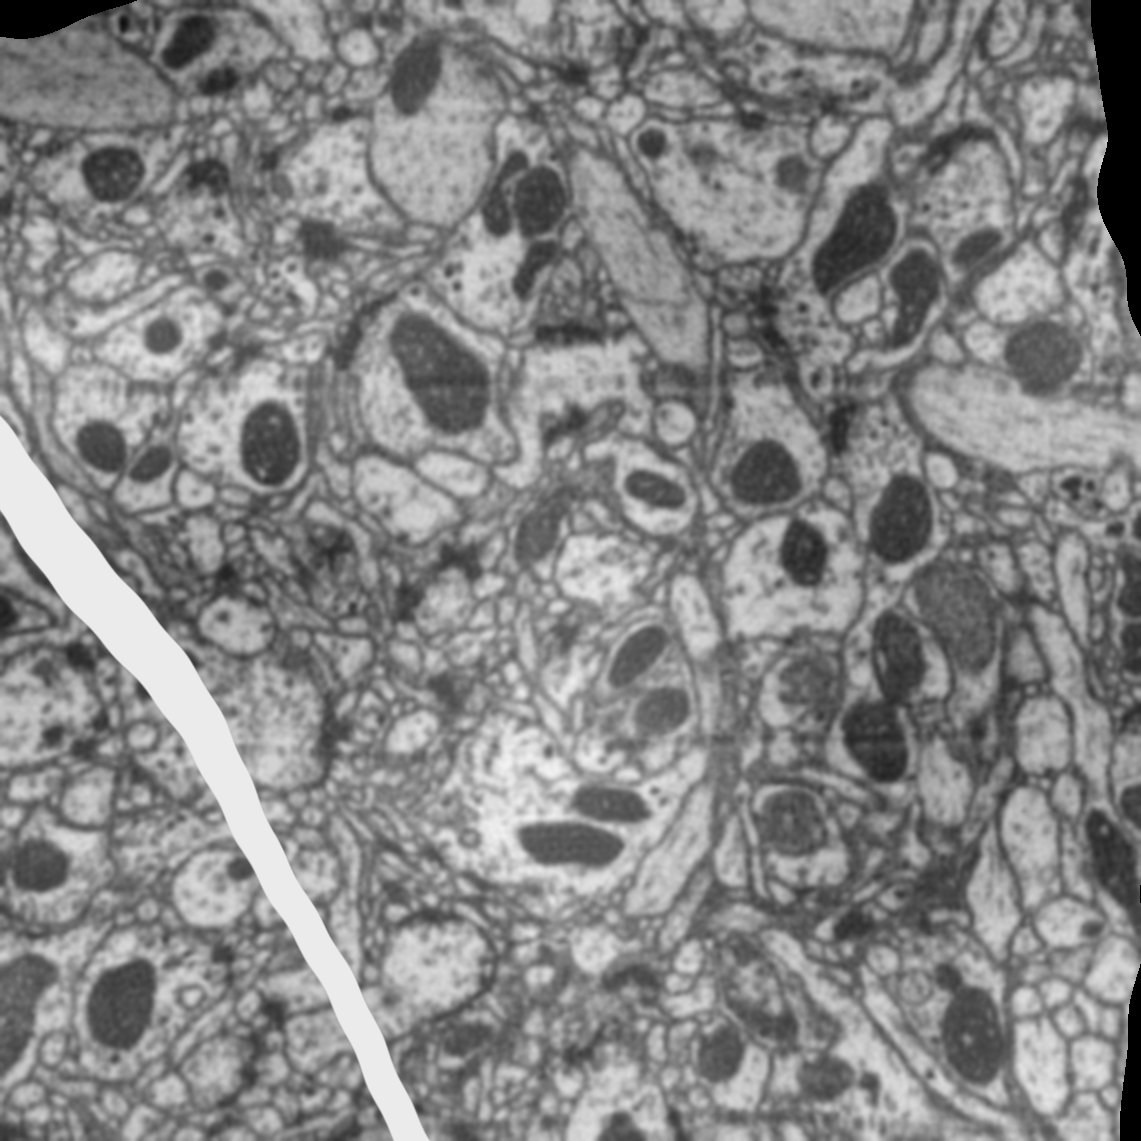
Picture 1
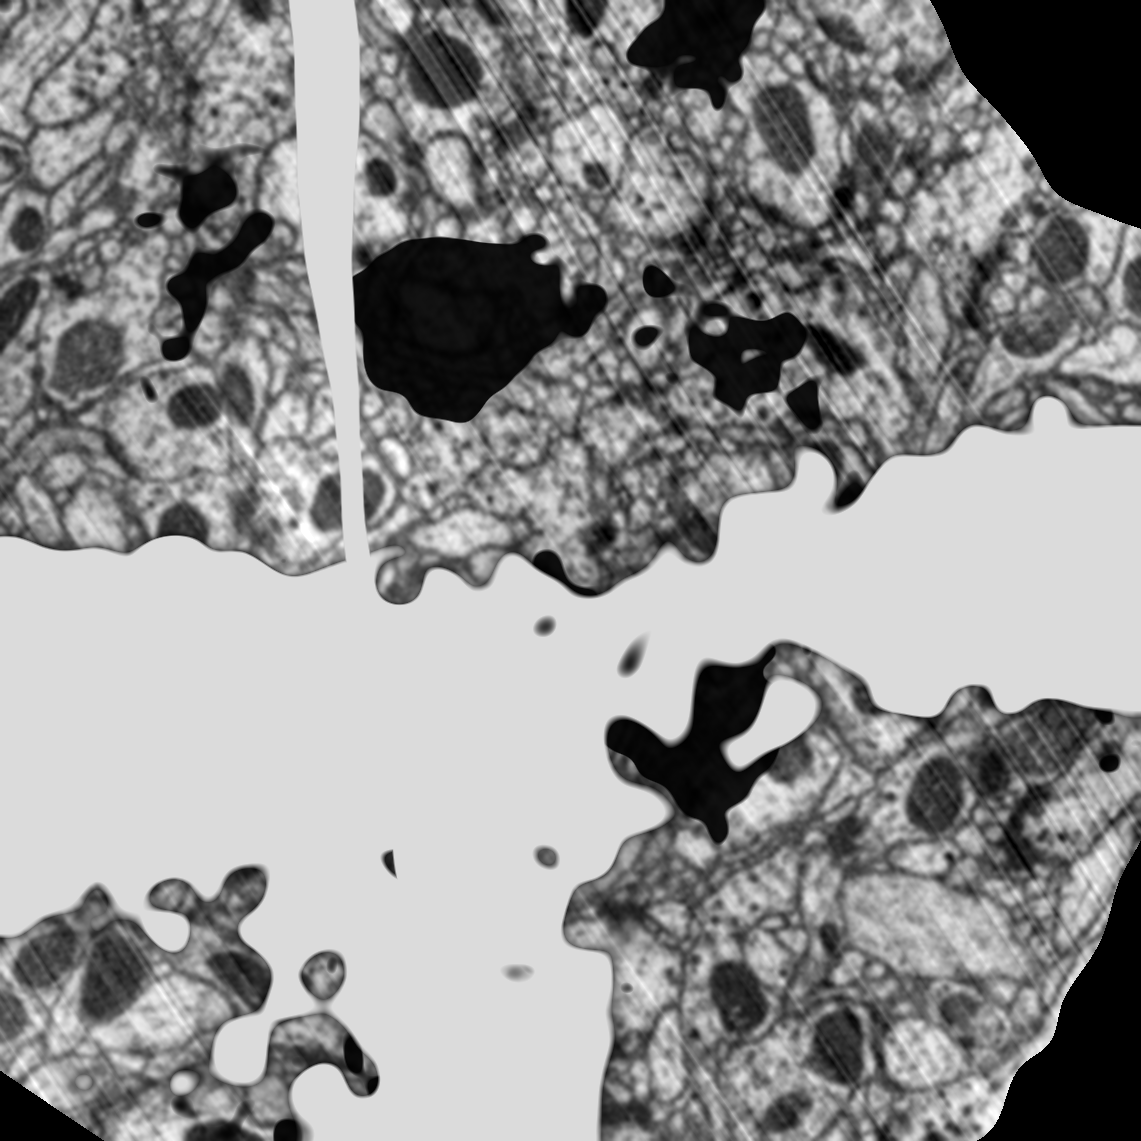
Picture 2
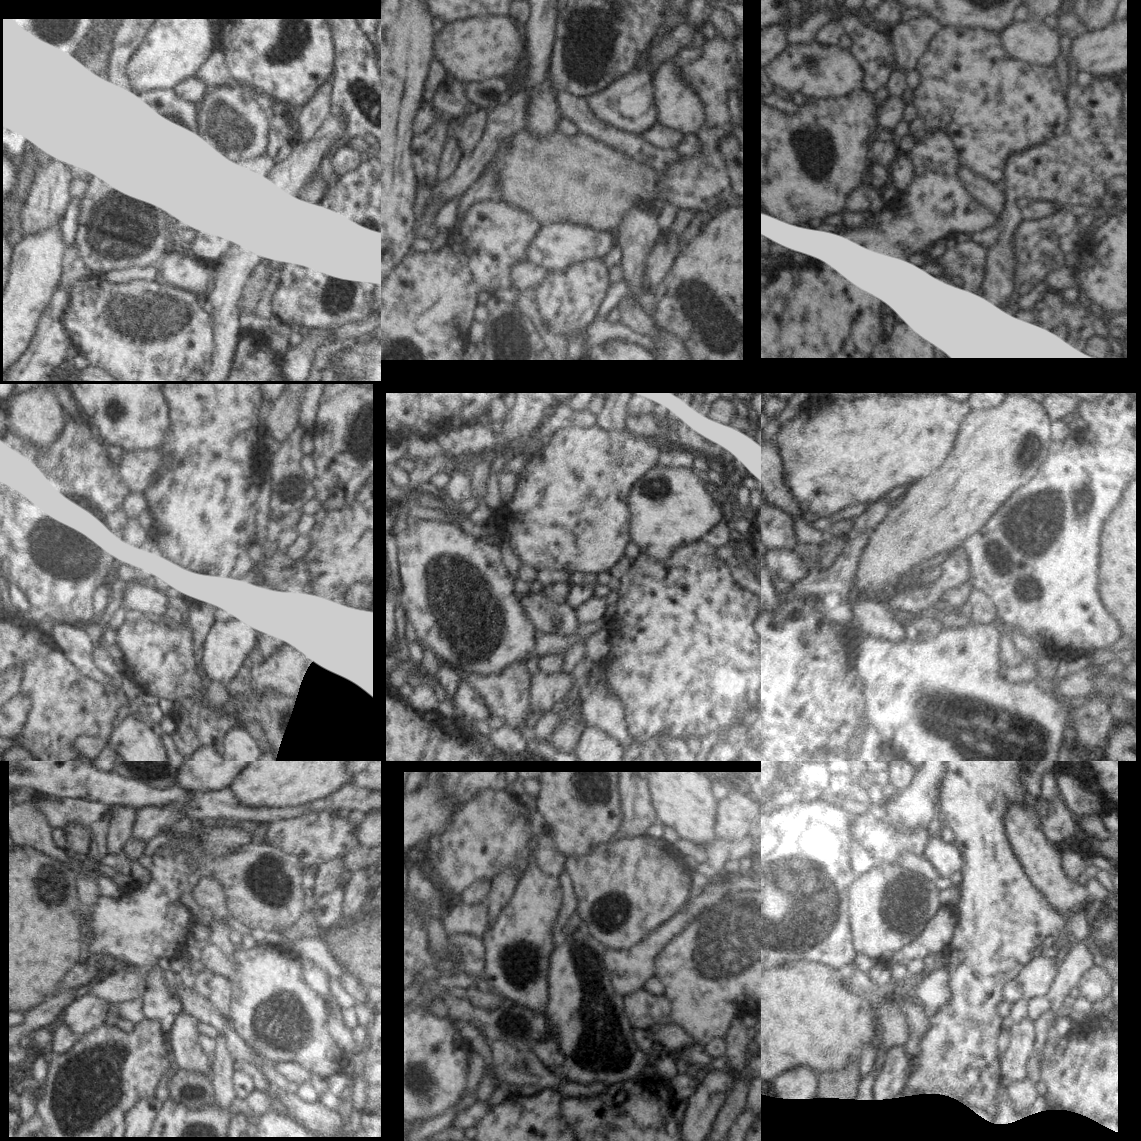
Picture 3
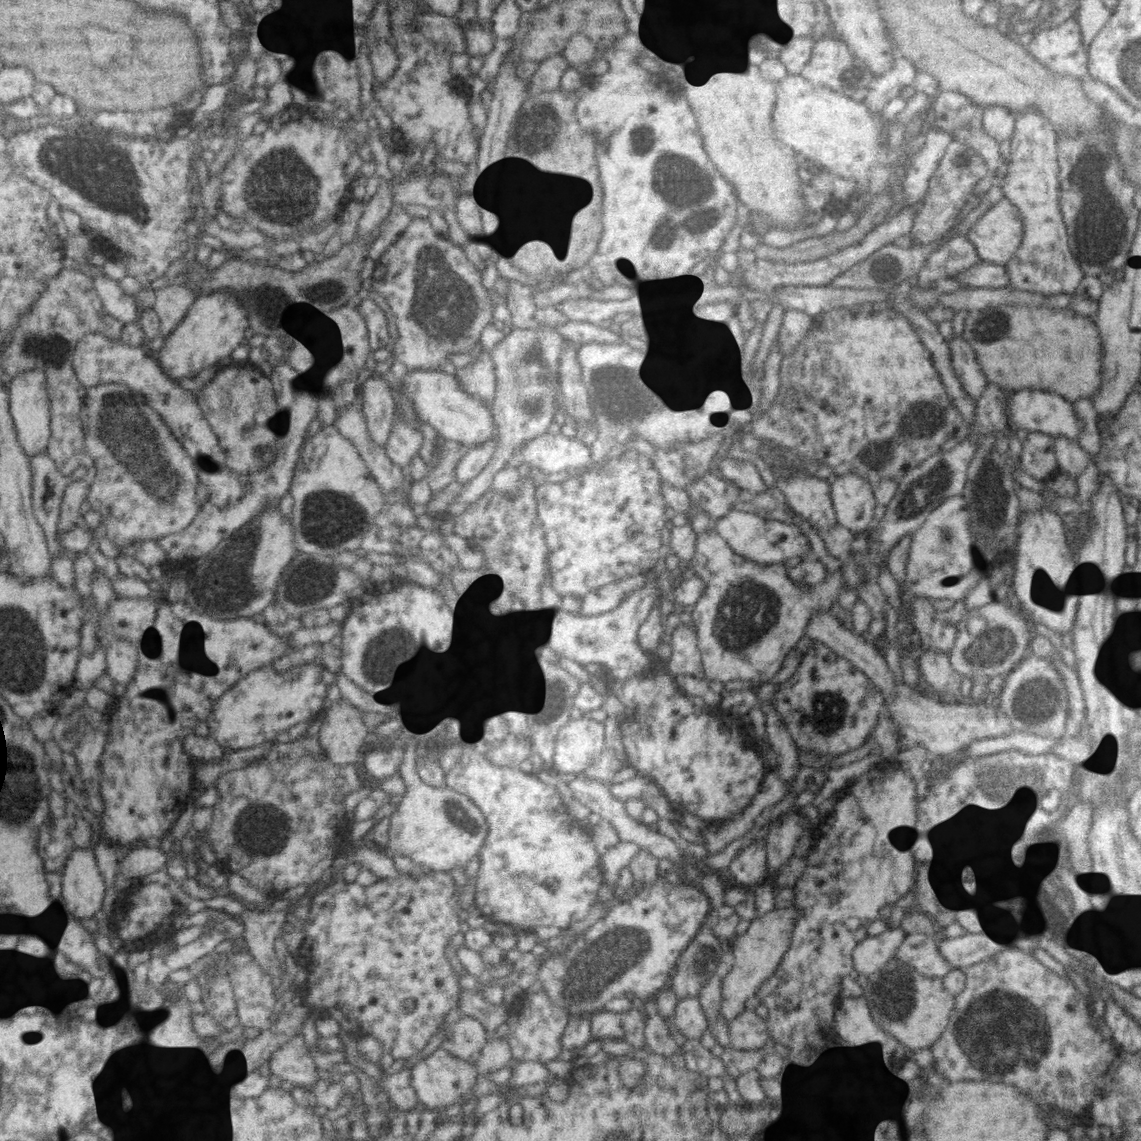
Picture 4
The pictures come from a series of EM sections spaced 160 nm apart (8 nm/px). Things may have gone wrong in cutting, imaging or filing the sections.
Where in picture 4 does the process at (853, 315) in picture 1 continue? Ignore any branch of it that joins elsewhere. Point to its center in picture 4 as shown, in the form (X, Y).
(998, 234)

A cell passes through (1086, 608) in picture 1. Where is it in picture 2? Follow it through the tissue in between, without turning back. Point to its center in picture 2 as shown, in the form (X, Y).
(1088, 883)

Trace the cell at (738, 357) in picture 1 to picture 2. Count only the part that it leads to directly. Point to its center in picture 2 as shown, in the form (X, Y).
(696, 847)

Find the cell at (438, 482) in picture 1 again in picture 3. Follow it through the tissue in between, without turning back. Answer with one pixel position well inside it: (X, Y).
(1035, 42)

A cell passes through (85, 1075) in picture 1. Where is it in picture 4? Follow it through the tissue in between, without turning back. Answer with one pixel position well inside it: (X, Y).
(368, 950)

